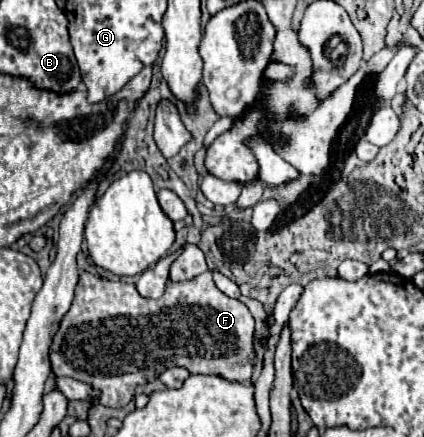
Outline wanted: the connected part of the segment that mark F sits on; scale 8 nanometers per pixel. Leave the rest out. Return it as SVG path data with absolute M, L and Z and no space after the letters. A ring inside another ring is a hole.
M83 271L79 275L79 283L77 283L77 289L75 289L75 299L71 303L71 309L67 311L67 315L61 319L59 323L59 331L55 333L53 337L53 343L51 343L51 349L49 349L49 359L51 359L51 371L59 377L59 375L65 375L65 377L73 377L81 383L87 383L91 385L93 389L97 389L101 395L97 399L97 403L105 405L105 407L125 407L133 395L135 395L135 389L139 385L147 385L151 383L153 379L157 379L165 369L171 369L171 367L185 367L191 375L219 375L227 381L237 381L237 383L249 383L251 381L251 375L253 375L253 357L255 357L255 349L253 349L253 337L255 337L255 321L249 313L249 309L239 301L239 299L231 299L227 297L225 293L221 293L215 283L213 283L213 275L211 271L205 271L201 275L197 275L195 279L191 281L167 281L167 287L165 287L165 293L159 297L159 299L147 299L147 297L141 297L137 287L133 283L121 283L121 281L109 281L109 279L101 279L89 271Z

